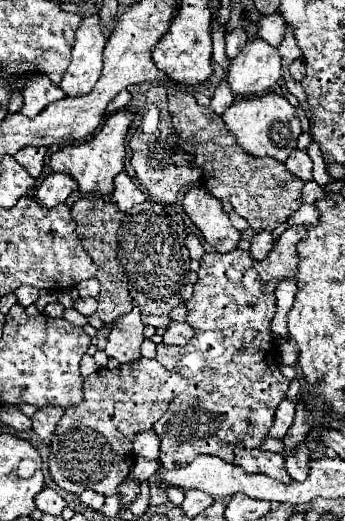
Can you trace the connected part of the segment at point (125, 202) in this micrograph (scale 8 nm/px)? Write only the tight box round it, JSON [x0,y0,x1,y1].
[114,172,146,212]

